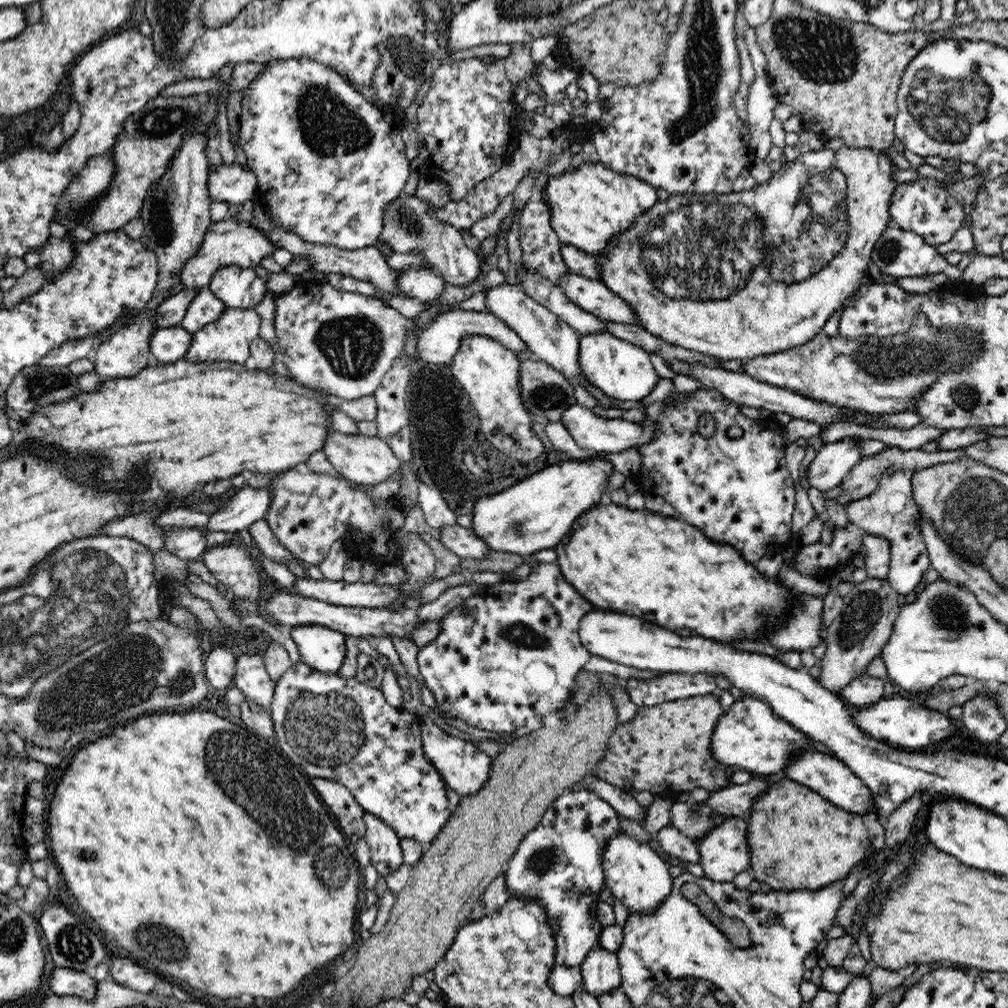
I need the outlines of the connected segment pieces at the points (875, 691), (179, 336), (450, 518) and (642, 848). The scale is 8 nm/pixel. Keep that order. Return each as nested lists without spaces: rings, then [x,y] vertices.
[[[864,673],[846,685],[840,697],[844,703],[850,703],[851,706],[857,708],[870,706],[870,703],[880,702],[884,698],[886,681],[880,677],[872,677]]]
[[[164,327],[152,331],[150,336],[150,351],[159,360],[159,365],[176,362],[185,356],[192,344],[192,333],[178,327]]]
[[[421,482],[418,486],[417,502],[423,510],[425,521],[432,528],[441,529],[456,523],[456,513],[436,487]]]
[[[616,833],[606,843],[603,850],[605,884],[613,895],[626,906],[631,914],[653,913],[663,900],[671,893],[673,878],[670,875],[669,863],[646,845],[626,833]]]

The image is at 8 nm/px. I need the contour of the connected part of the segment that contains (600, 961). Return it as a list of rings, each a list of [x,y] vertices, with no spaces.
[[[592,947],[588,954],[588,958],[584,958],[583,964],[580,966],[580,974],[584,988],[591,995],[597,998],[600,993],[605,993],[621,986],[621,966],[618,963],[617,954],[602,948]]]

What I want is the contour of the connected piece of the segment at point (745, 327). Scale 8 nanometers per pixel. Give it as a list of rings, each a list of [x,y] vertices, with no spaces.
[[[842,146],[839,150],[831,150],[828,147],[823,147],[822,150],[814,150],[814,152],[804,152],[800,154],[796,160],[791,162],[786,162],[783,167],[777,171],[773,172],[771,178],[768,182],[762,184],[756,184],[751,189],[743,189],[740,192],[730,191],[728,194],[709,194],[709,195],[697,195],[697,194],[675,194],[670,195],[668,200],[658,200],[656,204],[652,205],[652,210],[640,216],[636,216],[636,222],[632,223],[630,228],[626,228],[620,236],[612,238],[610,244],[608,244],[608,250],[605,251],[603,256],[596,256],[600,262],[600,273],[602,273],[601,282],[606,285],[616,296],[619,296],[622,300],[625,300],[633,310],[635,318],[641,327],[644,327],[650,335],[654,335],[661,339],[662,341],[678,346],[682,349],[696,351],[702,355],[714,356],[720,358],[721,360],[749,360],[755,356],[766,356],[777,354],[778,352],[785,352],[791,350],[793,347],[800,347],[804,344],[809,344],[824,328],[824,324],[828,322],[828,319],[838,310],[842,308],[842,304],[846,300],[851,298],[858,288],[864,284],[868,275],[868,267],[871,263],[871,254],[874,249],[874,244],[880,240],[882,232],[885,232],[888,226],[891,226],[892,217],[890,217],[890,204],[892,204],[892,197],[895,188],[898,186],[896,180],[892,178],[892,171],[894,171],[895,166],[890,161],[888,155],[882,153],[880,149],[876,148],[850,148],[850,146]]]

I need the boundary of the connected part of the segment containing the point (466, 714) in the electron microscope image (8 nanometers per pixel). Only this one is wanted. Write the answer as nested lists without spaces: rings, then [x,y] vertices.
[[[539,562],[530,568],[531,573],[519,581],[500,581],[499,583],[491,583],[491,585],[482,587],[482,591],[470,598],[462,601],[457,607],[451,608],[448,614],[445,614],[440,621],[439,636],[434,638],[428,645],[420,648],[416,656],[420,674],[424,679],[424,684],[428,686],[436,704],[440,710],[444,711],[444,715],[454,717],[455,719],[462,720],[462,722],[482,730],[491,730],[498,733],[510,733],[516,729],[522,728],[528,724],[530,718],[545,717],[543,723],[544,727],[551,724],[556,725],[563,717],[566,708],[571,706],[570,696],[572,696],[572,688],[576,682],[576,675],[582,670],[582,667],[588,660],[591,654],[587,648],[584,648],[580,637],[578,636],[579,622],[584,615],[590,611],[596,610],[591,602],[588,602],[565,578],[562,576],[560,567],[556,562],[546,563]]]

